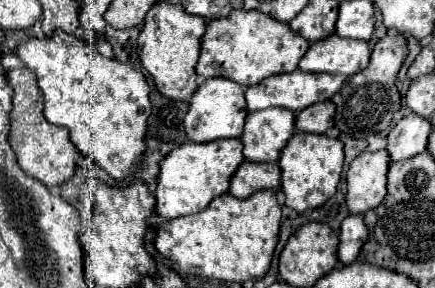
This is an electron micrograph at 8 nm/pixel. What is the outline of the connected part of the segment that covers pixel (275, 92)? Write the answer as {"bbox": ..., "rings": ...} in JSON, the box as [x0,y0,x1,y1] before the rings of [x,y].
{"bbox":[245,69,345,111],"rings":[[[295,69],[291,73],[281,73],[281,75],[273,75],[263,79],[257,85],[251,85],[245,91],[245,99],[249,105],[249,111],[259,111],[259,109],[267,109],[267,107],[283,107],[283,109],[291,109],[291,111],[303,111],[305,107],[317,103],[317,101],[327,101],[331,99],[337,89],[343,85],[345,77],[343,75],[329,75],[329,73],[305,73],[301,69]]]}

